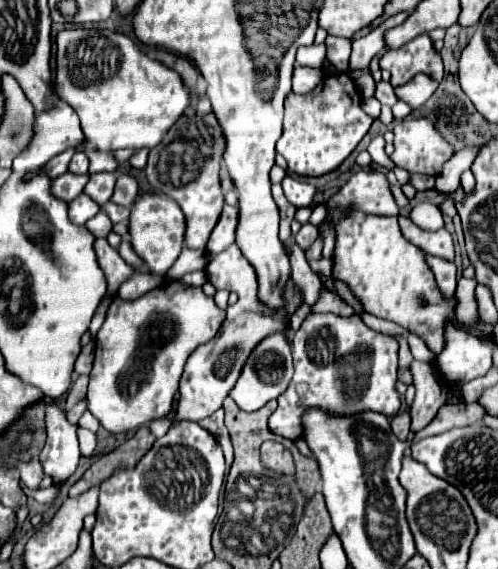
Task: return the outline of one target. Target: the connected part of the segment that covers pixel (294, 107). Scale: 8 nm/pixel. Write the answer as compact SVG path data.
M324 76L318 88L306 96L290 92L286 98L284 132L278 140L278 154L288 162L288 168L300 176L322 176L338 168L374 122L360 108L360 92L346 76Z

